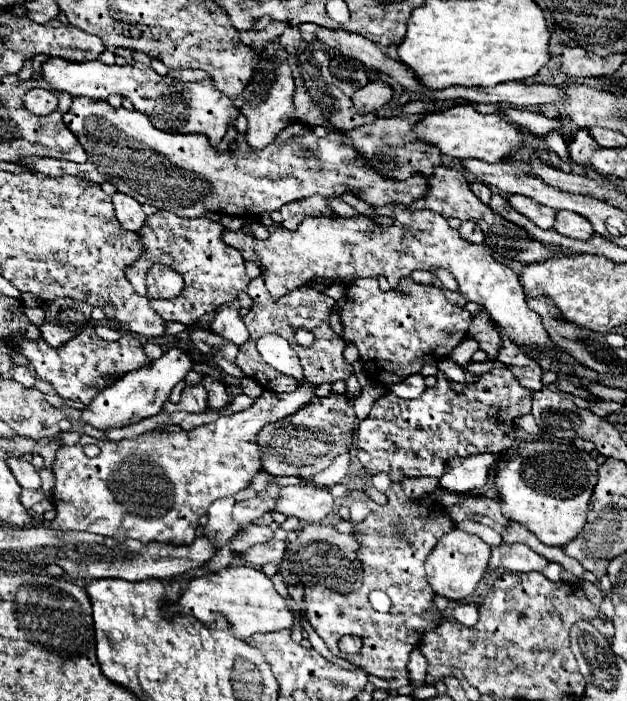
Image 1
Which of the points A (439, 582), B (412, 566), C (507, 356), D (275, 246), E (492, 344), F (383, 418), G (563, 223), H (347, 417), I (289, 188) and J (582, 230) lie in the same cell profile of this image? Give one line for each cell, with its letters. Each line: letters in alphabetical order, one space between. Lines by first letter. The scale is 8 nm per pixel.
A
B
C
D
E
F
G J
H
I

